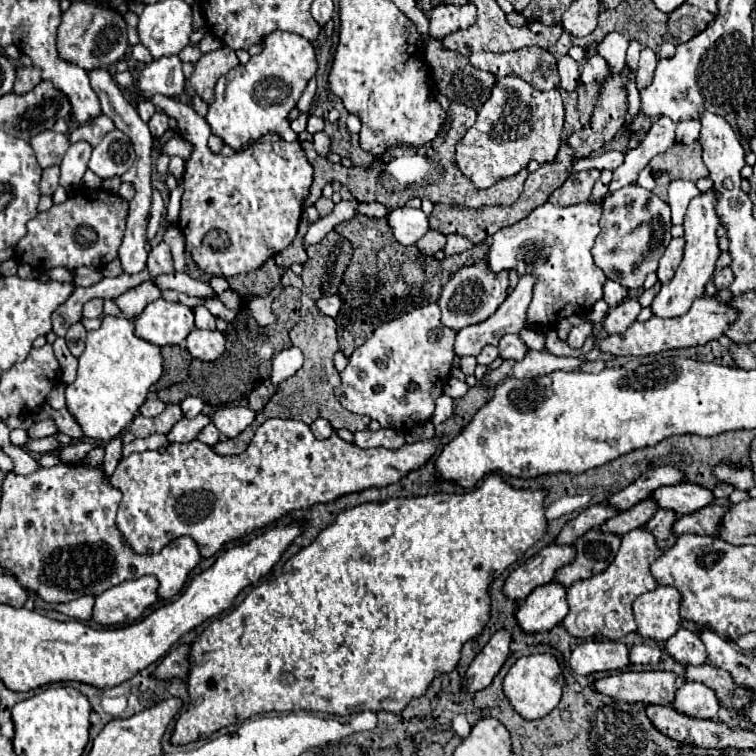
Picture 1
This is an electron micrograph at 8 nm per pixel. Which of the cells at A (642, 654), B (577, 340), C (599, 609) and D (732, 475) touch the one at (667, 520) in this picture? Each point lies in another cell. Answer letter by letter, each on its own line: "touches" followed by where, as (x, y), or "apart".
A: apart
B: apart
C: touches (654, 536)
D: apart

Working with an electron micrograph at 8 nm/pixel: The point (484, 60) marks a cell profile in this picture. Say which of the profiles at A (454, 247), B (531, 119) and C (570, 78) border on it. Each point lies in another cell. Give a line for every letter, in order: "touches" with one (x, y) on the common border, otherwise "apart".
A: apart
B: touches (527, 82)
C: touches (558, 73)

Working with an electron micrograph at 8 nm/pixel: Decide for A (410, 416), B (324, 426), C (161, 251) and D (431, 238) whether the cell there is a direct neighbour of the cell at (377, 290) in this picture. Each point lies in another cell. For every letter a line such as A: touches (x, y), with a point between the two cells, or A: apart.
A: touches (393, 318)
B: apart
C: apart
D: touches (418, 249)

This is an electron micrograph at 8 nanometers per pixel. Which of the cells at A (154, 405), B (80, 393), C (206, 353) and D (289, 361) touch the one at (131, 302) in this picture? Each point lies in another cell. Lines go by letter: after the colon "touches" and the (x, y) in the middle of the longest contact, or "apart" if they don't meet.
A: apart
B: touches (127, 316)
C: apart
D: apart

